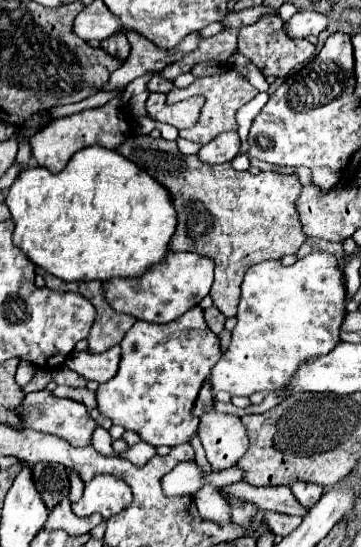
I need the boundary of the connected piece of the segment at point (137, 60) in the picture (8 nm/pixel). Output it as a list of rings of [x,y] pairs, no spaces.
[[[132,30],[126,32],[126,38],[132,46],[130,58],[110,76],[110,84],[104,90],[124,88],[134,78],[144,76],[146,72],[162,72],[166,68],[166,64],[178,62],[184,54],[192,52],[194,46],[200,44],[200,36],[196,32],[186,36],[178,46],[174,46],[170,50],[158,48],[154,42],[150,42],[148,38],[144,38],[142,34],[132,32]]]

